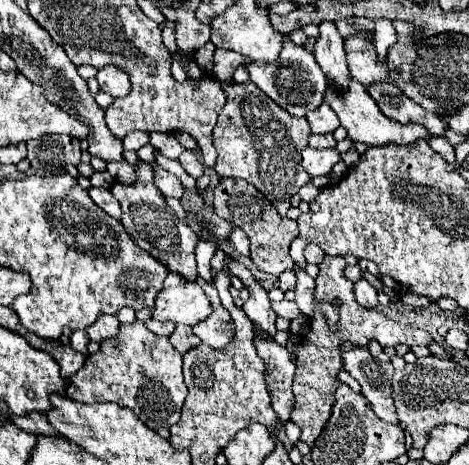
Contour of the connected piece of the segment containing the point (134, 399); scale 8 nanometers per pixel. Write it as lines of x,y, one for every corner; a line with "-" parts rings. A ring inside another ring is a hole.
143,322
121,324
117,336
101,342
97,354
91,354
85,362
85,370
79,370
65,394
83,404
117,402
131,408
143,424
151,430
171,428
181,418
181,406
187,396
187,386
181,374
181,354
173,348
169,338
153,334

